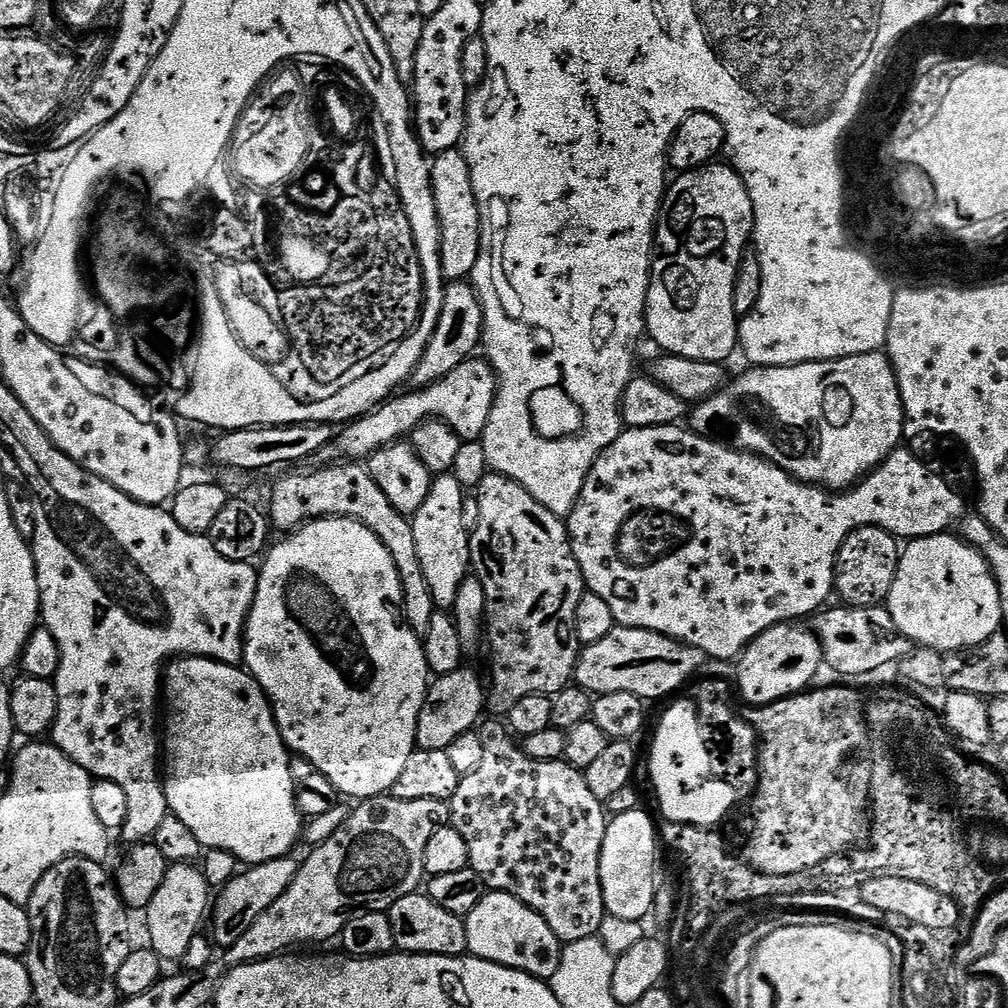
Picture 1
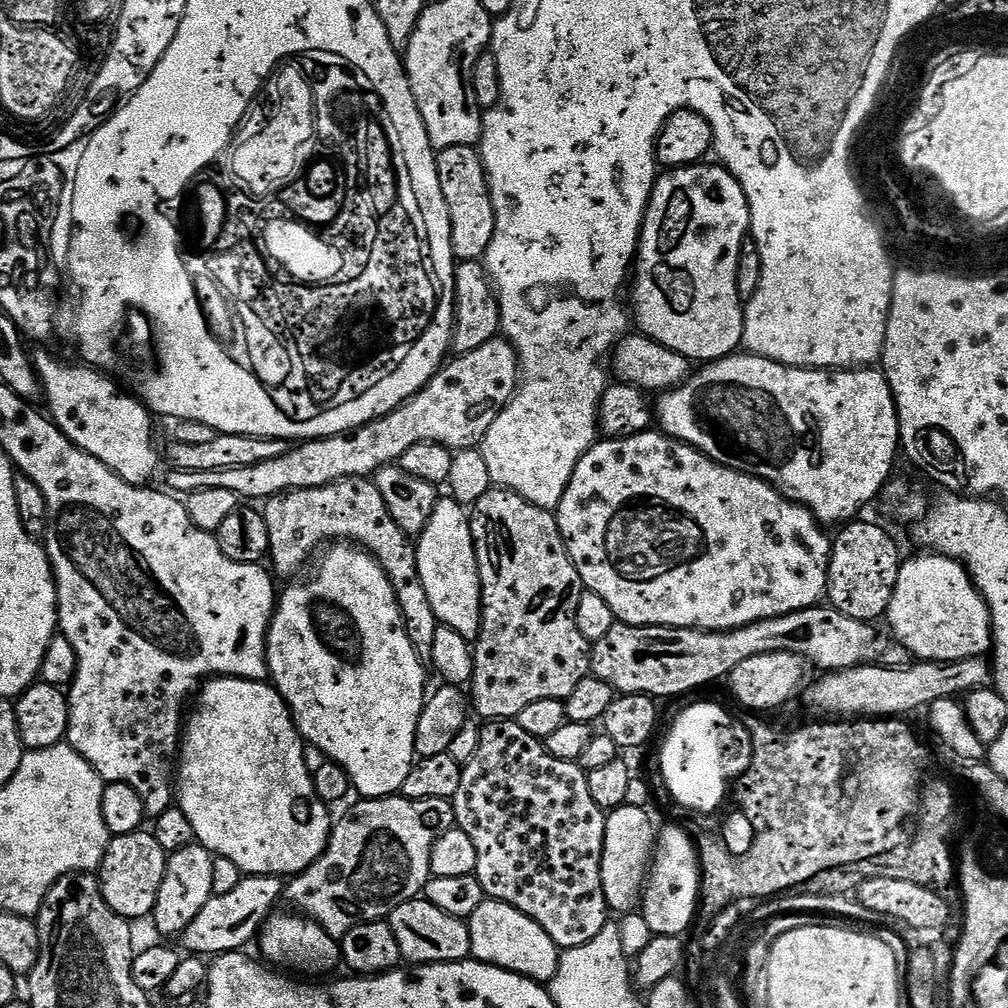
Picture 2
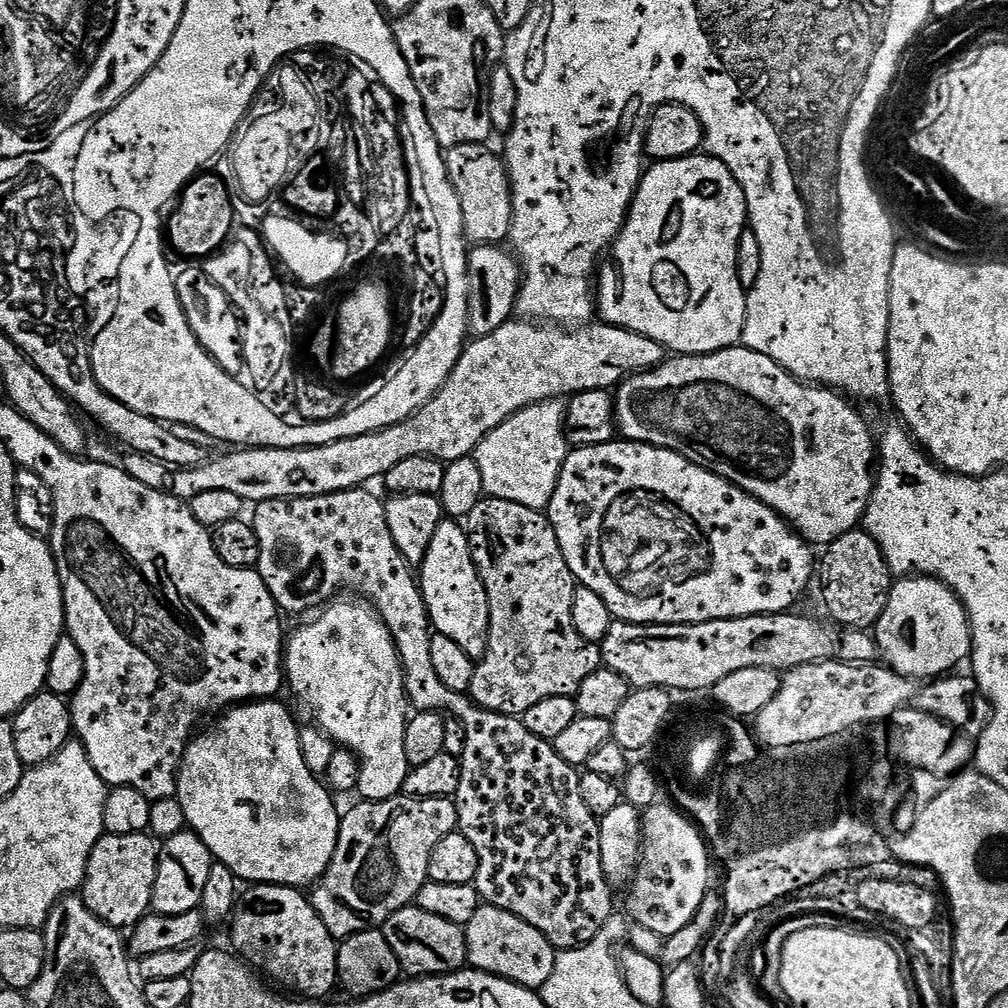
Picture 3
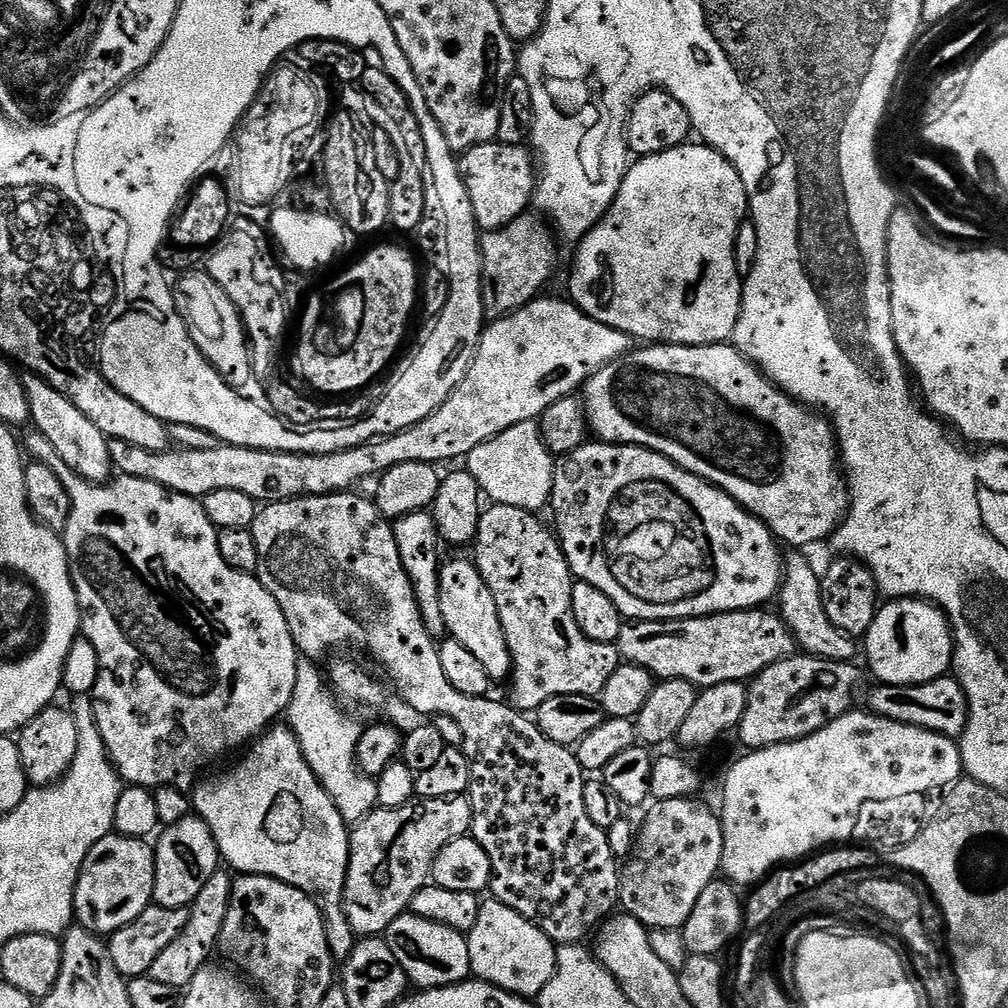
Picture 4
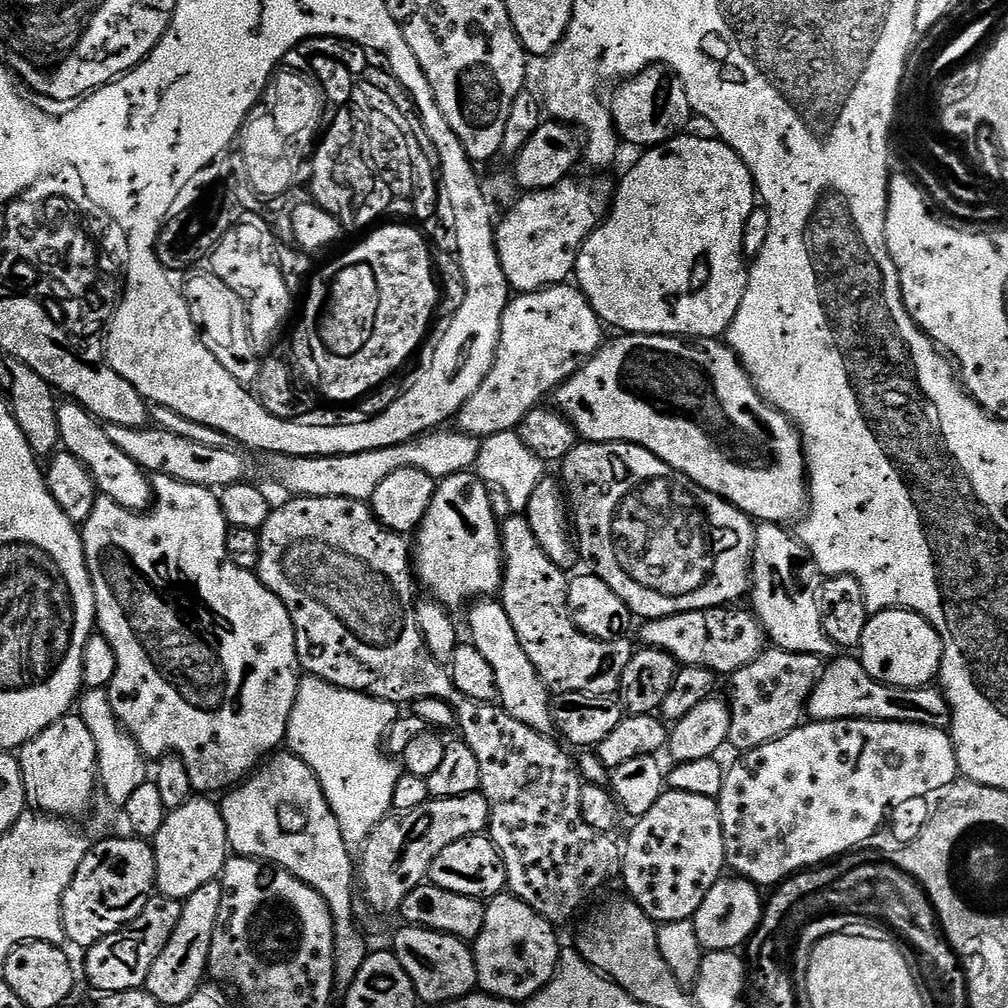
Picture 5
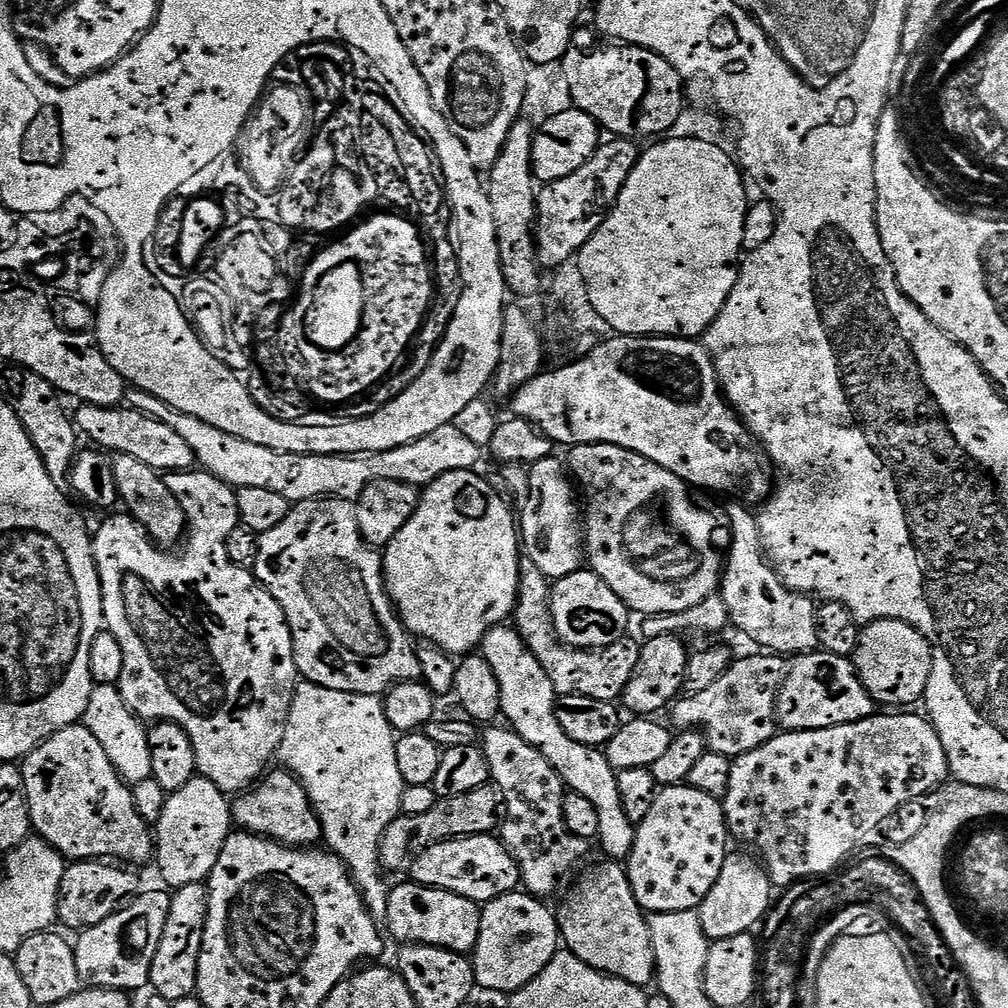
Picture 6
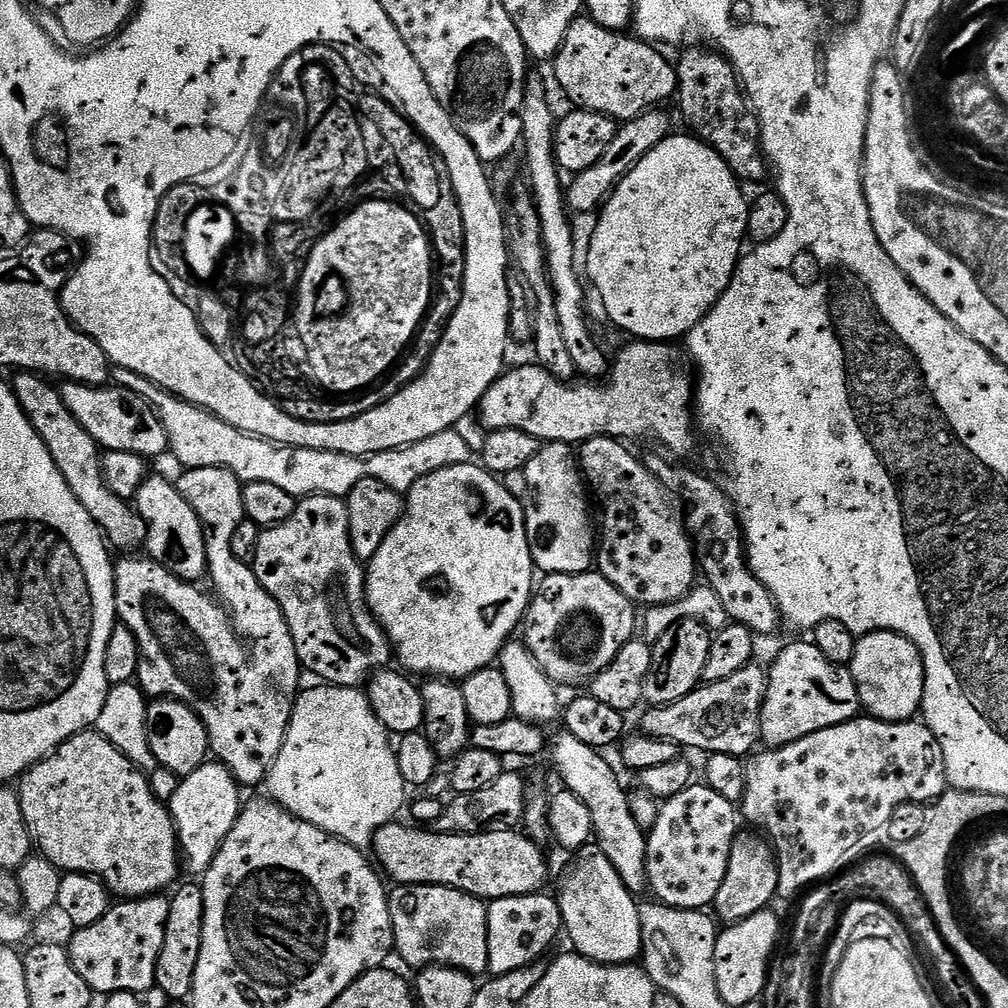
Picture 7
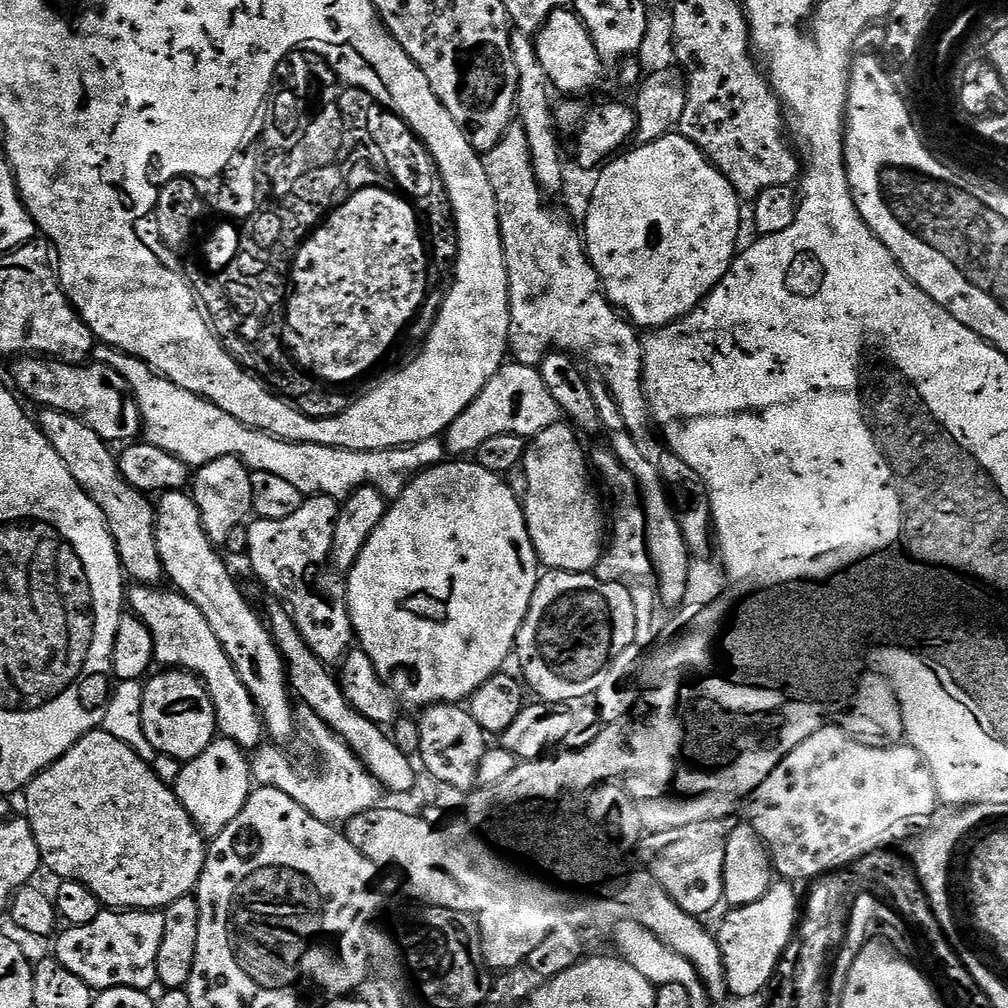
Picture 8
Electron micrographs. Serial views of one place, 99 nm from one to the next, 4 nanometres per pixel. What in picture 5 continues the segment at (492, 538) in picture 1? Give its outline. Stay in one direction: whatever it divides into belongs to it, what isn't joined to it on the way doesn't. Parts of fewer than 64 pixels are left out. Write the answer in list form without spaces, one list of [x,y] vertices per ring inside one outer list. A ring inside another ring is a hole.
[[[512,514],[509,517],[508,521],[500,524],[502,579],[498,602],[506,610],[506,618],[510,618],[510,626],[514,626],[514,634],[518,634],[518,642],[522,650],[526,650],[526,658],[530,658],[540,681],[552,694],[581,692],[586,696],[611,697],[619,693],[622,674],[626,674],[626,666],[630,666],[634,645],[628,638],[596,640],[576,629],[566,607],[570,580],[564,577],[567,576],[565,569],[559,568],[542,550],[542,546],[538,546],[538,538],[534,538],[534,530],[530,530],[523,515]]]

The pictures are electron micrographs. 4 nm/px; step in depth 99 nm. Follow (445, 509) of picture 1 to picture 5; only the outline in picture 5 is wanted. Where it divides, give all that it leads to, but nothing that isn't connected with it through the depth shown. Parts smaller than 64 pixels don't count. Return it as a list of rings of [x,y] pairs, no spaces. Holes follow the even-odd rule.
[[[490,598],[485,602],[473,603],[468,610],[468,632],[472,635],[469,636],[470,643],[476,647],[478,654],[482,654],[482,658],[486,658],[486,662],[490,662],[490,670],[494,670],[499,707],[536,732],[551,733],[554,727],[550,693],[540,681],[540,675],[534,670],[530,658],[526,658],[526,650],[522,650],[518,634],[514,634],[514,626],[510,626],[510,618],[506,618],[504,607]]]

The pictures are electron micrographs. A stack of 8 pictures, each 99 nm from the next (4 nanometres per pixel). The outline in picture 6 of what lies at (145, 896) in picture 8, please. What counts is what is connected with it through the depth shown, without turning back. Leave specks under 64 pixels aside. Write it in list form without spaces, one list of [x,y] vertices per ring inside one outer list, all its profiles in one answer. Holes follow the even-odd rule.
[[[83,722],[66,726],[42,741],[29,756],[24,757],[22,771],[32,832],[39,839],[45,840],[55,852],[59,852],[65,861],[95,861],[103,858],[108,862],[137,866],[153,859],[153,829],[142,818],[138,806],[134,806],[132,789],[124,783],[110,758],[106,758],[102,742],[90,734]]]

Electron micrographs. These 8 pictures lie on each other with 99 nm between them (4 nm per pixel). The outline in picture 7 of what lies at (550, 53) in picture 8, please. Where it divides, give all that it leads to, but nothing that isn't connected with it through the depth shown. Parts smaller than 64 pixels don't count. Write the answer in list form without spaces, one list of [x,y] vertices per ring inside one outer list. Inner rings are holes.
[[[587,15],[577,16],[574,22],[564,31],[564,39],[554,57],[554,69],[564,95],[577,109],[585,112],[600,112],[617,122],[627,122],[664,106],[668,99],[678,92],[676,70],[673,61],[663,56],[657,45],[639,38],[633,38],[624,32],[611,32]]]

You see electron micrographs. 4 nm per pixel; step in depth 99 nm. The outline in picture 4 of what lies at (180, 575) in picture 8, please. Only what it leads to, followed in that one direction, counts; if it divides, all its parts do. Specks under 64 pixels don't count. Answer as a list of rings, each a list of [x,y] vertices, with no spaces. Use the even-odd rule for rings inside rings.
[[[28,374],[23,377],[26,398],[30,402],[31,423],[37,431],[57,450],[58,456],[76,475],[88,480],[93,484],[103,484],[113,475],[112,452],[108,437],[98,430],[94,422],[83,414],[70,398],[66,398],[58,390],[54,390],[45,380],[35,374]]]

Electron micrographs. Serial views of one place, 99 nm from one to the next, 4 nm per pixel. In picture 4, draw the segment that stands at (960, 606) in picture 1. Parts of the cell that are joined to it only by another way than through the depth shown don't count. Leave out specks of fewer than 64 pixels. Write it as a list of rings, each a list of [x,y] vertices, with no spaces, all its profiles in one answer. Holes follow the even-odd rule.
[[[892,598],[877,607],[862,648],[868,651],[868,664],[881,685],[910,687],[943,677],[951,669],[956,641],[948,615],[937,604],[919,598]]]

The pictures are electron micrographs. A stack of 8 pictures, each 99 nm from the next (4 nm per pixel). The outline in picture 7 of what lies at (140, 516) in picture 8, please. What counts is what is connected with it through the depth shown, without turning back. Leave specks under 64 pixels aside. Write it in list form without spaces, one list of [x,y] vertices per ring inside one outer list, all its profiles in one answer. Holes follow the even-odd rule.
[[[27,370],[17,371],[15,375],[10,380],[12,392],[18,398],[30,426],[34,426],[38,438],[46,442],[46,450],[50,450],[50,458],[54,458],[62,478],[66,478],[66,486],[74,490],[74,498],[78,498],[78,502],[86,506],[86,514],[90,514],[90,518],[94,518],[94,522],[99,524],[107,543],[113,549],[139,549],[136,547],[144,544],[144,523],[129,501],[118,498],[118,494],[114,494],[106,486],[102,456],[96,440],[90,438],[90,434],[86,434],[86,430],[82,430],[77,420],[64,409],[59,391],[55,387],[51,388],[48,385],[51,383],[43,375]]]

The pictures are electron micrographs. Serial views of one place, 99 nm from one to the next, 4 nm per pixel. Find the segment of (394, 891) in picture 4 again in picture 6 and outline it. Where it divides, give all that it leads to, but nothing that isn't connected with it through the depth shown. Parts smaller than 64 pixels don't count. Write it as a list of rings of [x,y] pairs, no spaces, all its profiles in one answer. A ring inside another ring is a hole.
[[[491,787],[470,790],[470,794],[458,794],[458,798],[449,800],[437,799],[434,810],[426,810],[426,814],[400,814],[390,822],[380,840],[380,861],[389,873],[400,872],[409,867],[412,861],[443,840],[457,840],[463,836],[486,836],[495,833],[502,824],[502,812],[498,807],[498,796]]]

